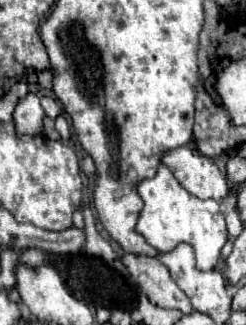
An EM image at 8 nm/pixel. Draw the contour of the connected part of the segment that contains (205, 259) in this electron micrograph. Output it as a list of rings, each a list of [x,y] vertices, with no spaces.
[[[160,165],[158,173],[138,183],[138,195],[144,201],[144,209],[136,223],[136,231],[160,253],[176,249],[180,243],[188,243],[196,253],[196,267],[200,271],[212,271],[218,267],[220,251],[228,241],[226,221],[220,211],[220,203],[214,199],[198,199],[188,193],[170,173],[168,167]]]

